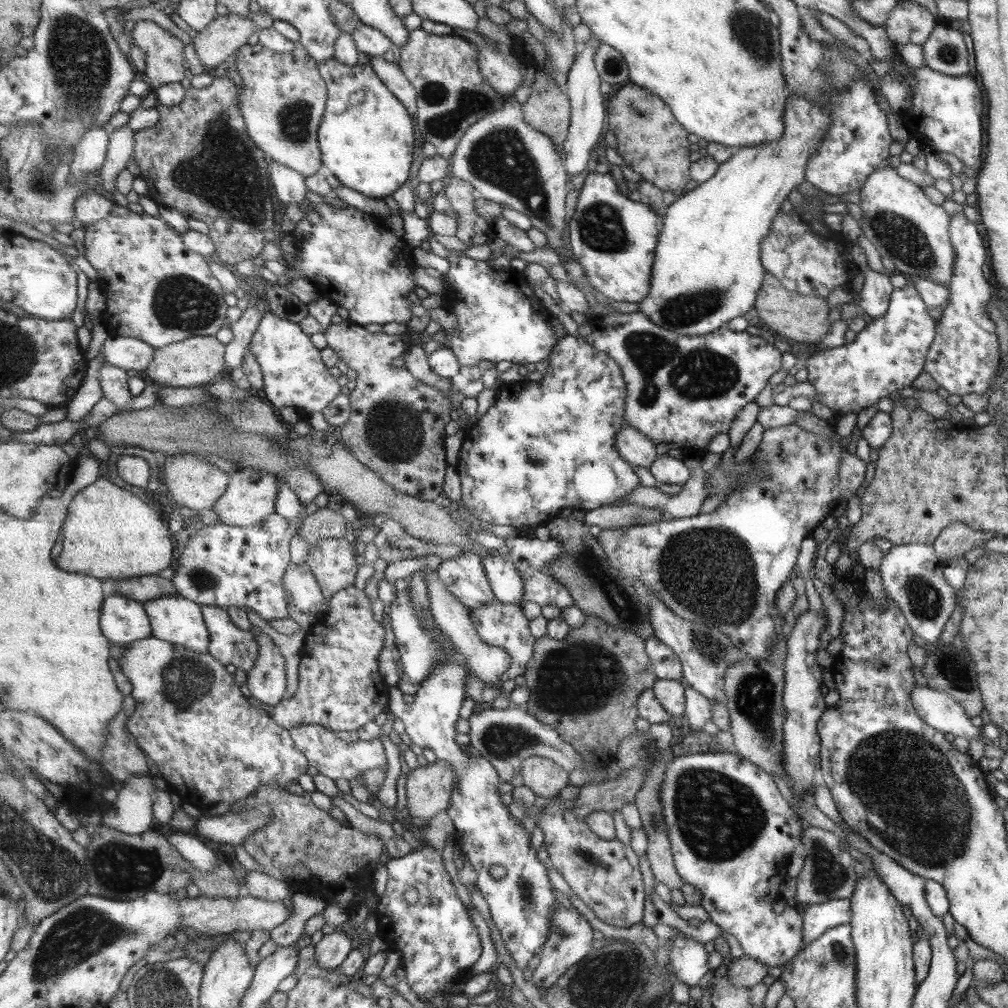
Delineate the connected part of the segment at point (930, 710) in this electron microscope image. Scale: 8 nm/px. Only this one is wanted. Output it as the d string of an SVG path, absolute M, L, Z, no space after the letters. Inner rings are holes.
M917 685L911 692L911 699L920 719L931 728L954 737L977 738L984 742L984 737L971 725L963 708L946 692Z

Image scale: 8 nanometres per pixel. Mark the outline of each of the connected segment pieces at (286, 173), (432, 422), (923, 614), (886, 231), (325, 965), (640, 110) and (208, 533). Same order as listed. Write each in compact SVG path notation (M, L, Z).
M271 161L269 164L269 176L273 188L276 189L279 204L283 203L286 206L296 204L302 208L307 191L304 185L304 176L275 161Z
M344 321L329 325L322 331L326 346L336 352L339 360L345 362L357 377L351 384L348 395L351 413L347 423L341 426L342 445L363 466L375 472L380 480L393 487L393 490L424 501L433 501L441 492L443 474L445 474L445 452L443 436L446 436L445 424L449 418L449 402L444 393L432 386L419 382L410 372L401 367L391 367L391 360L403 354L412 346L404 334L386 335L383 331L371 333L361 325Z
M911 543L903 545L893 545L883 555L883 560L878 568L878 573L886 596L891 597L893 603L897 604L904 615L912 632L925 640L928 646L938 642L941 631L944 630L945 623L948 622L952 612L955 610L956 591L947 584L942 568L944 562L936 555L935 548L927 544Z
M889 164L881 167L877 167L875 171L872 172L871 175L869 175L868 179L865 179L865 182L863 186L859 189L859 208L861 208L861 219L858 220L859 228L861 229L861 232L863 233L863 236L873 244L873 248L877 250L877 254L880 256L880 258L890 258L891 262L893 263L893 266L897 273L901 273L903 276L906 276L907 282L915 282L916 280L919 280L919 278L922 279L929 279L930 281L937 282L937 284L944 284L949 282L952 278L952 268L953 268L953 260L954 254L953 249L951 247L951 243L949 242L949 237L947 234L947 214L943 212L943 208L941 206L937 206L935 204L931 204L929 200L927 200L927 196L921 192L921 188L918 186L915 186L912 182L909 182L908 180L905 180L904 178L901 178L896 172L893 167L891 167Z
M340 928L331 934L325 934L314 945L314 958L319 968L335 970L349 956L351 940L347 938L345 930Z
M628 82L610 96L606 111L608 129L613 131L616 138L616 152L626 166L661 192L671 192L677 196L682 194L685 184L692 179L692 176L689 176L689 166L692 164L689 162L689 150L687 150L690 143L687 142L687 131L676 121L676 117L672 115L670 108L665 106L664 101L644 88Z
M276 512L255 526L233 526L223 523L207 525L190 534L183 552L177 552L177 568L172 578L181 597L201 605L229 610L233 606L251 610L263 620L284 619L287 616L281 576L290 564L287 546L296 533L293 522Z

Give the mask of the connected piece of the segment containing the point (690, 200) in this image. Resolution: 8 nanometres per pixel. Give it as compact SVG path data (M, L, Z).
M788 93L783 114L784 132L780 139L773 143L759 143L753 147L739 148L735 154L727 157L725 162L718 164L711 178L699 183L694 189L688 190L688 192L685 191L683 195L679 195L675 202L669 205L663 213L660 243L656 244L655 262L652 264L651 290L642 302L638 303L639 311L644 313L649 320L652 320L653 324L685 336L708 335L710 332L715 331L716 328L725 326L728 320L745 314L753 306L753 302L756 302L755 296L757 296L757 292L759 292L764 282L765 272L763 261L760 259L761 243L771 230L773 219L776 218L777 212L779 212L779 206L782 206L781 202L787 198L787 194L791 190L795 190L805 180L808 160L812 158L817 147L820 146L820 140L824 138L824 134L828 131L831 122L830 112L825 105L806 99L800 96L799 93Z

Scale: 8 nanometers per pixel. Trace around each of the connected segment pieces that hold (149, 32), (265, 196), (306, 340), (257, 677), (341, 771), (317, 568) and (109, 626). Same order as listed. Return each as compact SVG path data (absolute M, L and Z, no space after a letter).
M138 20L131 33L133 44L145 55L143 77L153 90L164 84L179 83L186 77L185 42L161 28L153 20Z
M226 76L213 79L208 87L195 88L189 87L186 90L185 98L181 104L175 106L167 106L161 103L156 104L156 108L160 112L160 121L151 128L136 132L136 149L134 154L134 162L140 170L139 176L147 182L149 187L149 198L153 200L157 206L171 208L189 216L195 220L201 220L210 229L211 240L216 244L215 257L223 263L227 263L233 268L235 264L243 262L243 260L251 260L259 256L265 248L265 230L273 228L273 204L271 204L271 194L269 194L269 181L267 180L267 164L265 164L265 151L258 147L258 144L249 134L248 125L245 122L243 112L240 107L240 89Z
M266 312L254 332L250 352L259 361L264 374L263 398L278 410L292 407L312 416L315 412L321 413L339 394L335 378L319 360L319 350L311 344L309 334L298 323Z
M265 632L255 633L260 651L256 663L247 673L250 695L269 706L285 698L284 658Z
M314 724L296 726L290 728L290 732L292 740L296 743L296 748L308 757L309 764L317 770L317 774L323 774L333 781L336 778L349 781L359 776L364 770L372 768L386 770L385 755L379 737L370 741L357 739L355 742L343 742L343 739L339 740L333 734L333 731L325 730L322 726Z
M340 537L337 540L317 540L304 560L306 568L313 573L324 598L331 598L335 592L354 585L359 566L353 555L351 544Z
M107 595L100 625L111 643L123 646L153 637L152 621L141 601L121 595Z

